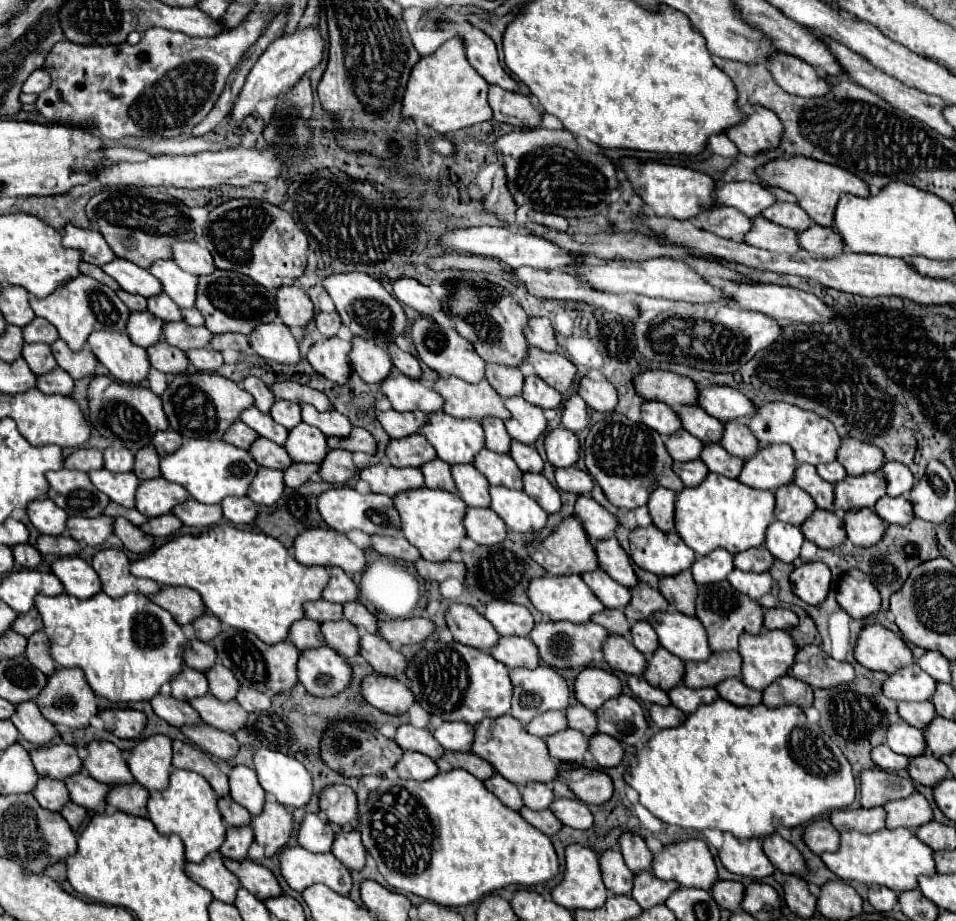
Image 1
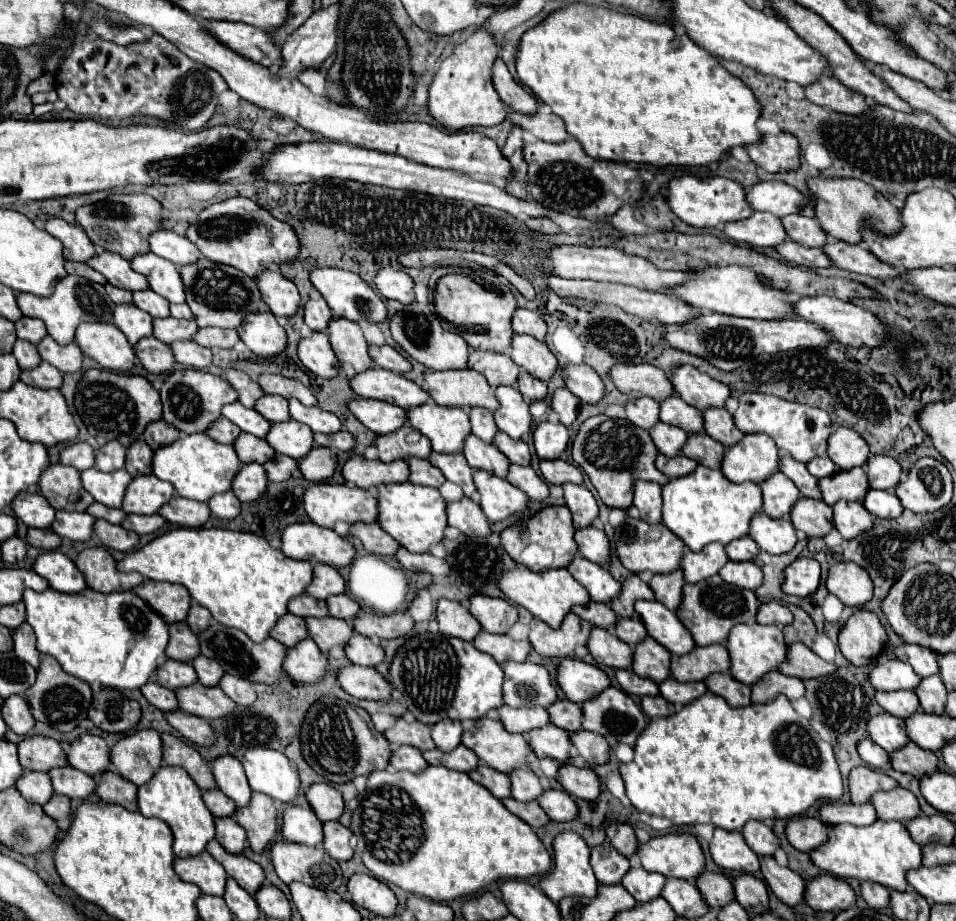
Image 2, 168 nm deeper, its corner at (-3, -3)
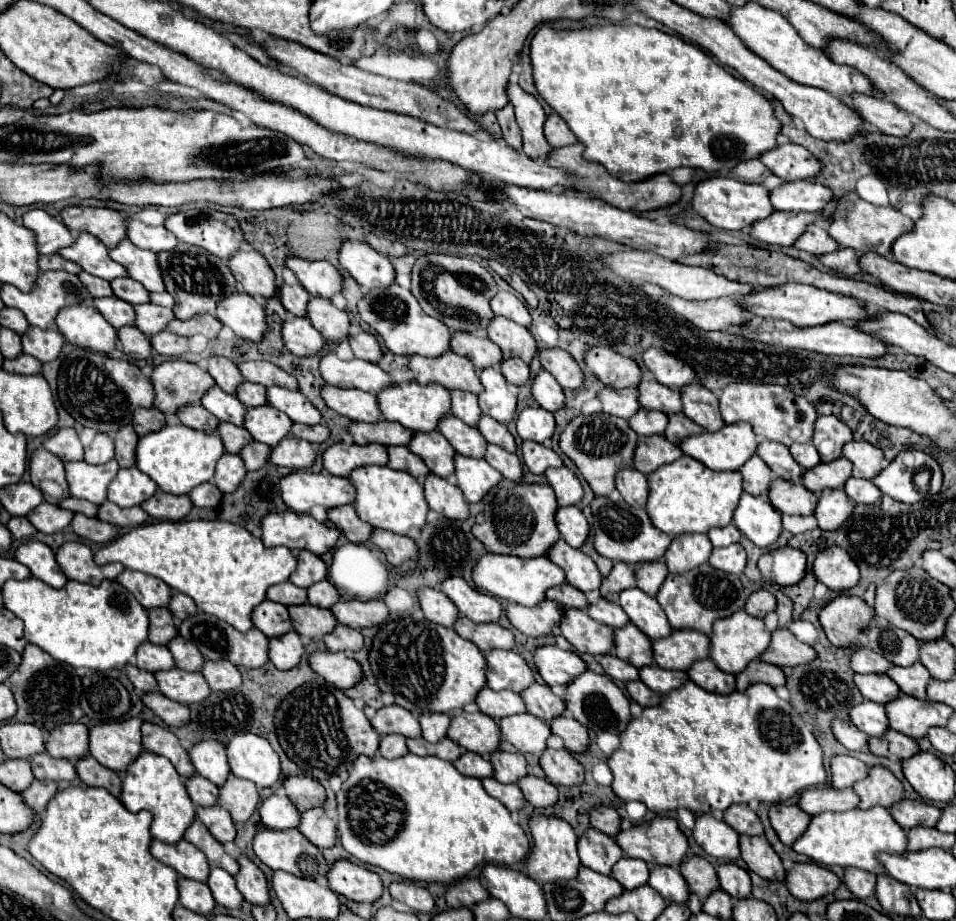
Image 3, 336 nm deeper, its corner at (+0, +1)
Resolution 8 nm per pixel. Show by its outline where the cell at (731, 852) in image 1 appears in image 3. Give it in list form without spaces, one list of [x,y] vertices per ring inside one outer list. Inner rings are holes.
[[[713,815],[697,817],[693,837],[711,857],[727,861],[735,861],[741,857],[739,835],[725,821],[715,819]]]

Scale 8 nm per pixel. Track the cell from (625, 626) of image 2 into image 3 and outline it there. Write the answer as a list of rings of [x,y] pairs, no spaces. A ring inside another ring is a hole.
[[[599,599],[599,603],[595,603],[595,605],[589,605],[587,613],[593,619],[597,619],[599,623],[605,623],[605,625],[609,625],[613,629],[621,629],[621,627],[625,627],[629,623],[629,617],[621,609],[621,605],[605,601],[605,599]]]

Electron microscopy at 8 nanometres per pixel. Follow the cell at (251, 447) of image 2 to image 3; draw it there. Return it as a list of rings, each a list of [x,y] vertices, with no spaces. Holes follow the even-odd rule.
[[[219,423],[219,433],[223,439],[223,445],[227,449],[227,453],[239,453],[245,445],[249,445],[253,441],[253,437],[249,435],[249,431],[245,427],[237,427],[233,423]]]

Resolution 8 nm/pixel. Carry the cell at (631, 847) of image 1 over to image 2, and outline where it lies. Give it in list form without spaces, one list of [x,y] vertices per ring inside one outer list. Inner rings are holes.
[[[612,823],[608,825],[606,829],[606,837],[608,841],[626,857],[632,857],[636,853],[636,847],[638,847],[638,841],[636,841],[636,835],[632,831],[630,825],[626,823]]]

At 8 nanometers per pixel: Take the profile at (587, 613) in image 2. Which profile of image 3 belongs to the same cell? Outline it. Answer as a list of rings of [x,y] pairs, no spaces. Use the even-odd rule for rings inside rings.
[[[567,583],[561,585],[559,589],[549,589],[547,599],[557,601],[559,605],[563,605],[563,607],[567,607],[567,609],[569,609],[569,607],[575,607],[575,609],[587,609],[587,607],[589,607],[589,601],[587,601],[585,593],[573,589],[573,587],[567,585]]]

